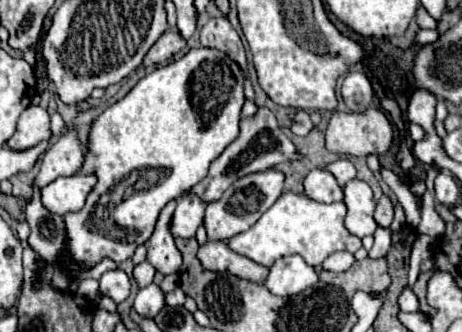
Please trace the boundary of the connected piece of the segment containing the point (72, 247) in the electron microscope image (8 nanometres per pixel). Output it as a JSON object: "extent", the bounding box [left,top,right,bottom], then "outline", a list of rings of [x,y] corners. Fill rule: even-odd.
{"extent":[64,48,246,270],"outline":[[[194,48],[180,60],[160,66],[140,78],[122,100],[108,106],[92,122],[80,174],[94,174],[98,182],[88,194],[82,210],[64,214],[66,256],[72,264],[88,270],[96,266],[102,258],[112,258],[114,262],[124,262],[132,258],[134,250],[152,236],[160,210],[170,200],[176,200],[178,196],[182,196],[182,192],[188,192],[194,184],[198,184],[208,174],[210,164],[238,136],[238,122],[241,120],[242,104],[246,100],[242,82],[244,78],[240,68],[232,64],[232,60],[224,52],[212,48]],[[196,112],[204,122],[212,122],[202,128]]]}

